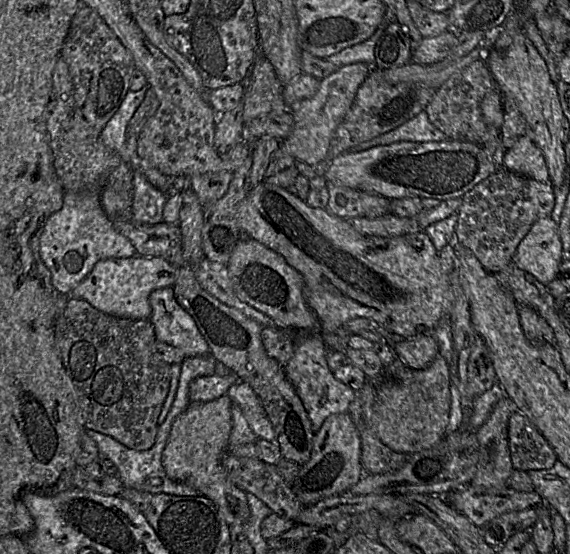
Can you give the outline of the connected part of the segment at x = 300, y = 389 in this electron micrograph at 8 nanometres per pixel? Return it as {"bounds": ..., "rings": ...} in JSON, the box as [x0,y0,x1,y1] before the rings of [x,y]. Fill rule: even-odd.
{"bounds":[284,330,356,432],"rings":[[[312,330],[298,338],[293,356],[284,363],[285,374],[300,397],[312,423],[314,432],[318,431],[325,419],[338,413],[347,413],[350,403],[356,398],[356,390],[342,383],[327,364],[328,349],[320,330]]]}

